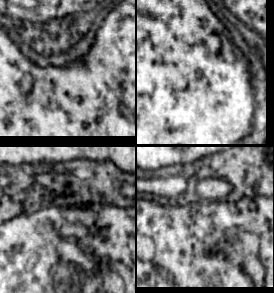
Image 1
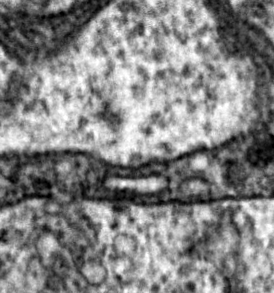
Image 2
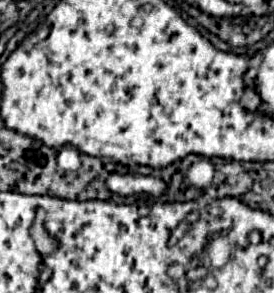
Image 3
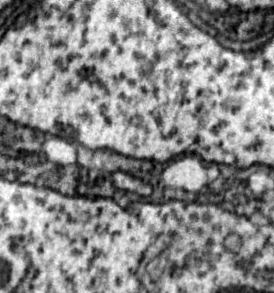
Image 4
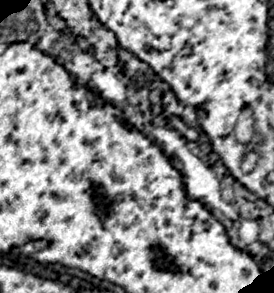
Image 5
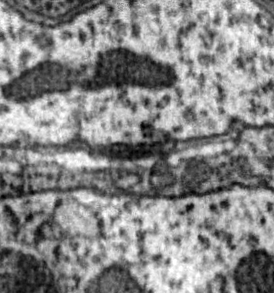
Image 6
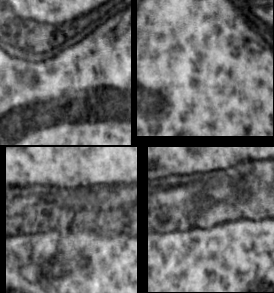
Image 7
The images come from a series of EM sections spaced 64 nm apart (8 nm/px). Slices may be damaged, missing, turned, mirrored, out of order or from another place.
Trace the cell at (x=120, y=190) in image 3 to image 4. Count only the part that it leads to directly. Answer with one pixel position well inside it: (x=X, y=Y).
(x=125, y=183)

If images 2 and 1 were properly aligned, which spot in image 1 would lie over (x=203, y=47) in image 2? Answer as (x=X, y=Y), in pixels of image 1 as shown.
(x=211, y=52)

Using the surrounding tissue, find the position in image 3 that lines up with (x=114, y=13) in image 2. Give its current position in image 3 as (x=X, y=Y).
(x=157, y=13)

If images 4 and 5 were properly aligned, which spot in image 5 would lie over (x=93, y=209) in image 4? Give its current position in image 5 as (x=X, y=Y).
(x=175, y=81)

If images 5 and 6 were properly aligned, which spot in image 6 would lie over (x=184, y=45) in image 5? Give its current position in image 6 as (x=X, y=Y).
(x=195, y=233)

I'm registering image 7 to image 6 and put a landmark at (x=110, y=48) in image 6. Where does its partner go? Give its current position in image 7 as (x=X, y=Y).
(x=96, y=84)

